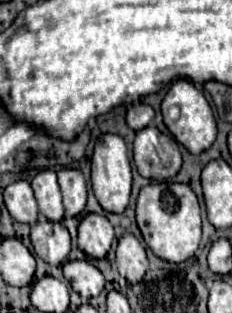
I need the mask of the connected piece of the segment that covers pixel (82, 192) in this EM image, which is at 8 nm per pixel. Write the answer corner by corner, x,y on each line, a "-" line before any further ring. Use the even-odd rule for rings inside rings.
62,168
58,172
58,186
64,198
66,216
78,216
86,206
86,180
80,170

